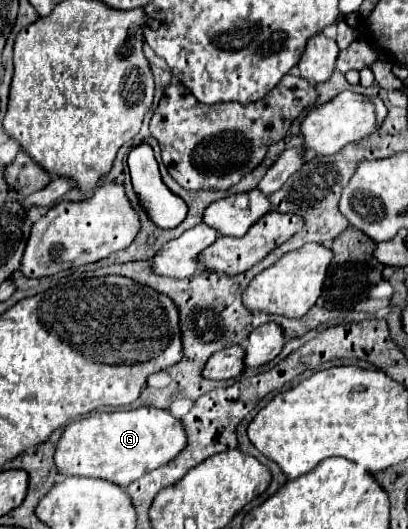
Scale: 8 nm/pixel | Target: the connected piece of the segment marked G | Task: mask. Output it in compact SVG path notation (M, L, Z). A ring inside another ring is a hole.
M138 407L130 411L96 413L70 423L58 441L54 463L62 475L98 477L126 489L132 481L176 459L184 447L186 429L180 419L164 409Z

